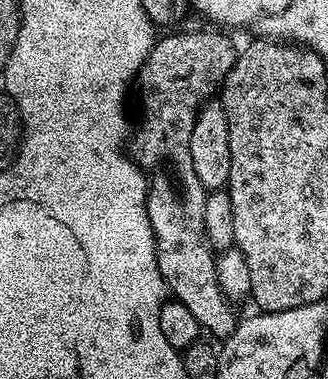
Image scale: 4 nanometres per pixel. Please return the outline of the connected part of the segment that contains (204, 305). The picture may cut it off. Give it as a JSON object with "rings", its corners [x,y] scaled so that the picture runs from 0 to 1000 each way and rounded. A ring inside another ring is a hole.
{"rings":[[[546,82],[476,106],[424,182],[418,235],[424,224],[436,375],[418,433],[448,459],[448,565],[473,612],[479,699],[518,781],[588,821],[610,871],[634,868],[646,892],[689,894],[723,855],[720,807],[692,792],[662,747],[662,668],[634,641],[625,609],[625,525],[637,501],[601,472],[588,409],[576,409],[576,367],[588,367],[588,325],[601,325],[613,280],[659,253],[698,198],[723,127],[680,82],[534,84]]]}

